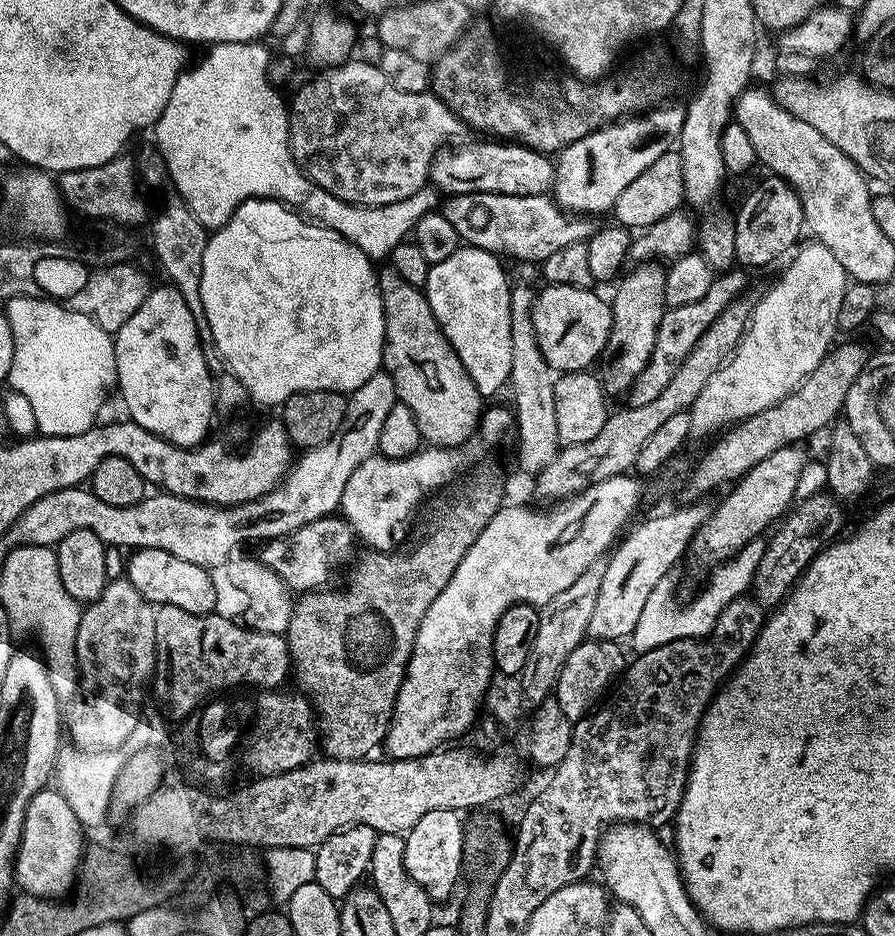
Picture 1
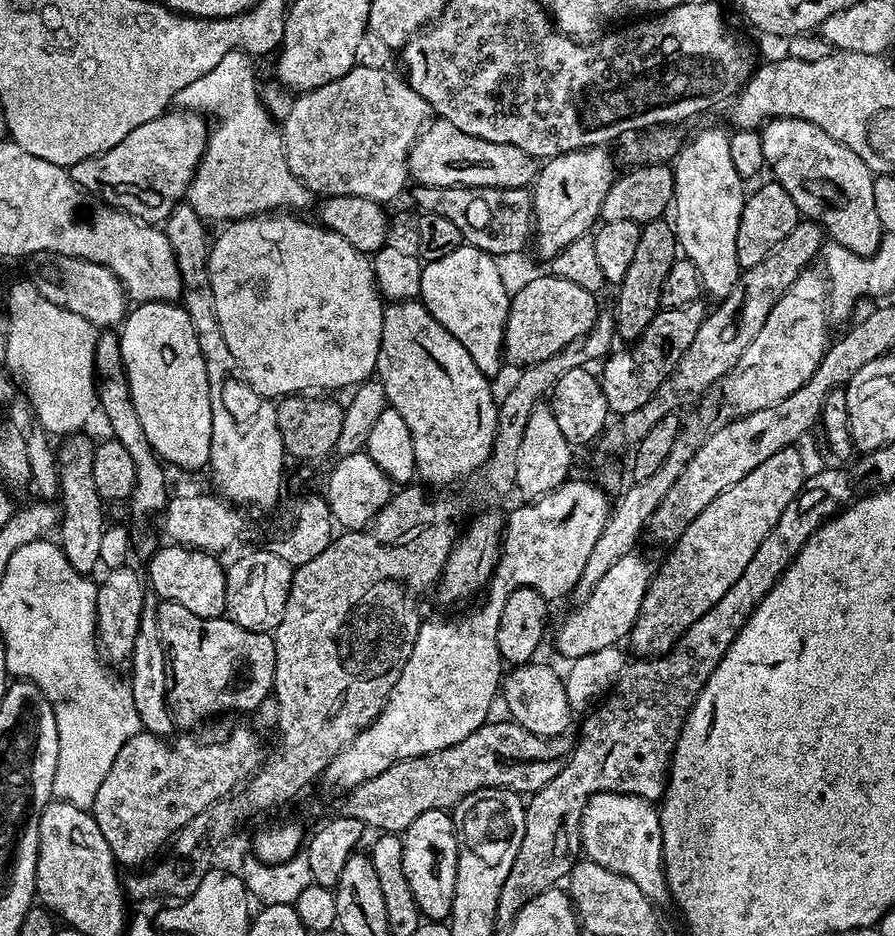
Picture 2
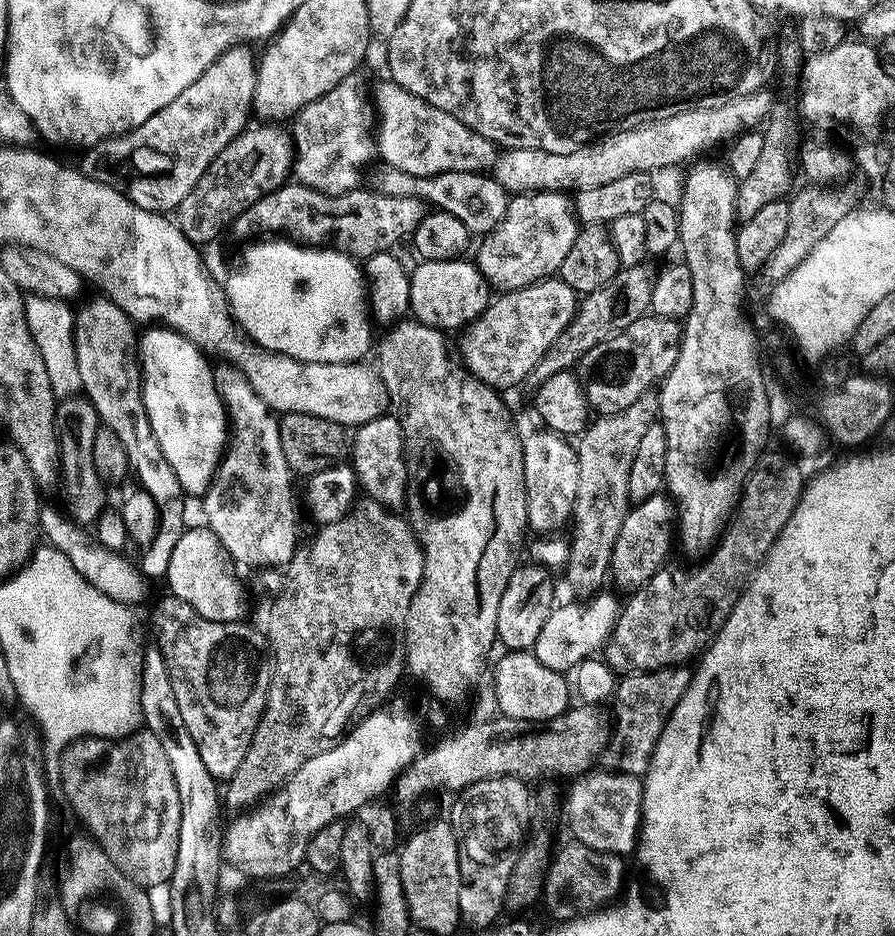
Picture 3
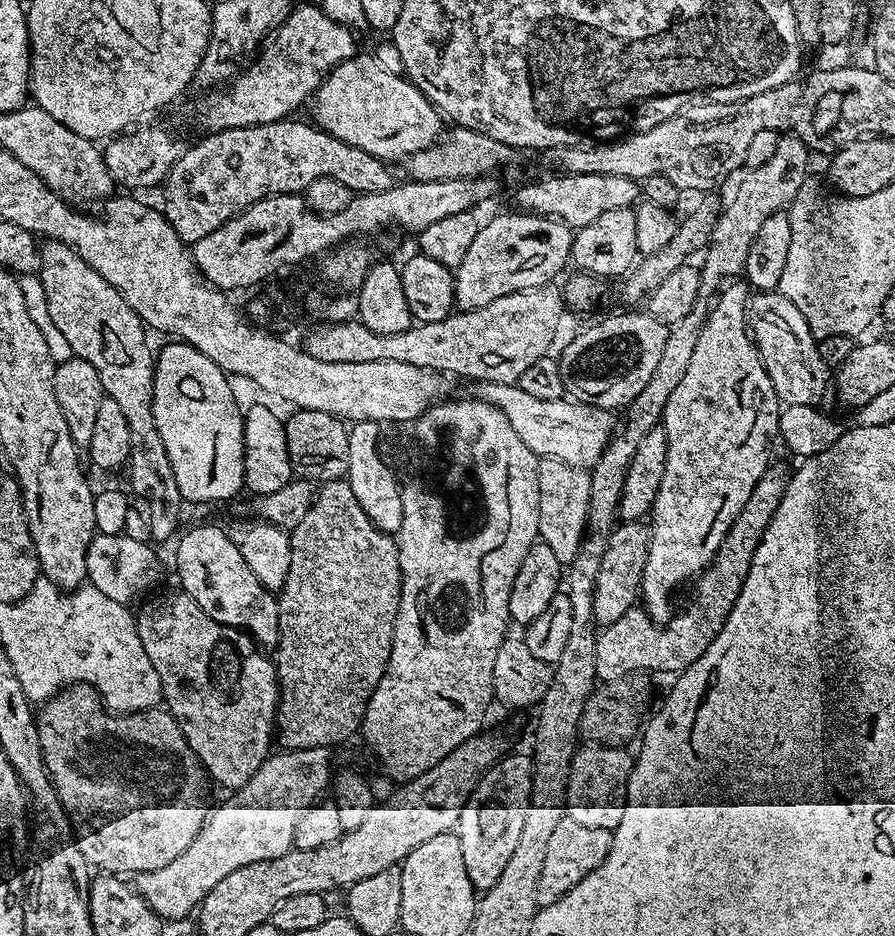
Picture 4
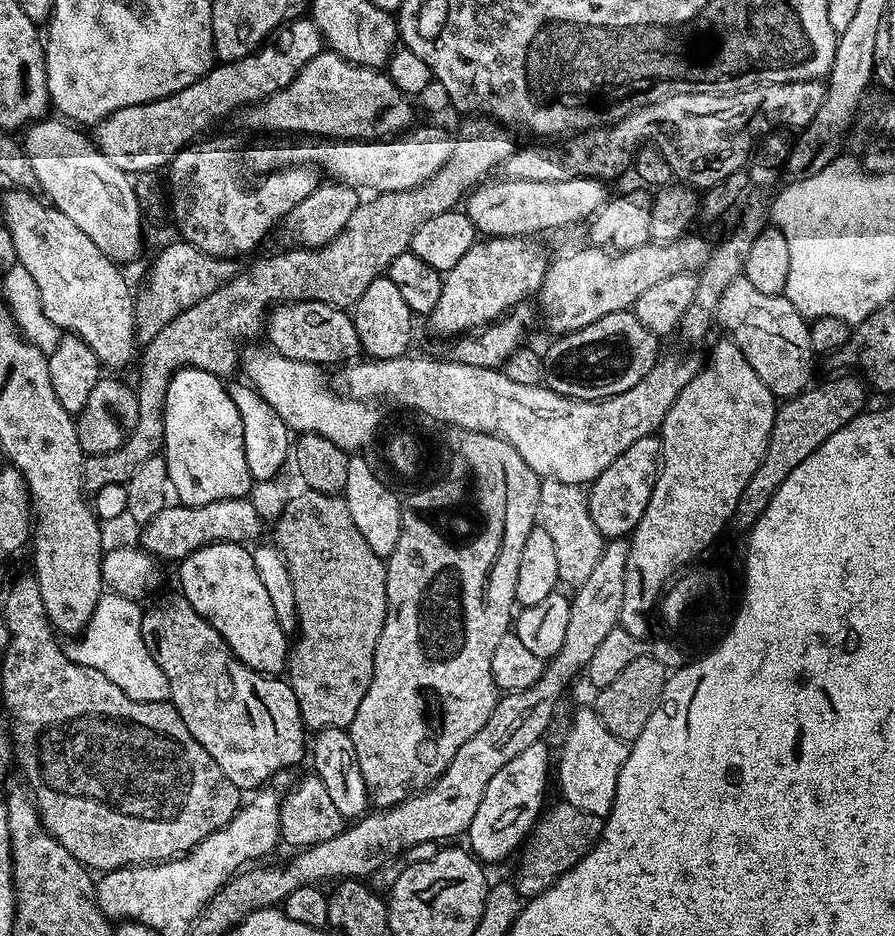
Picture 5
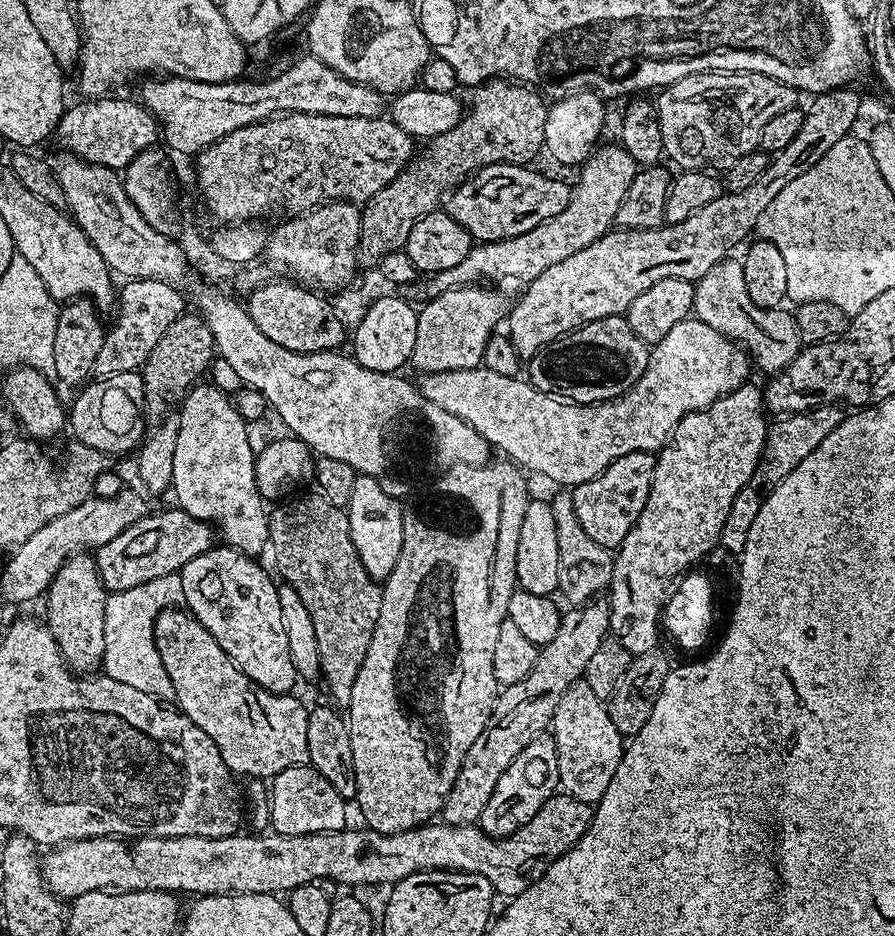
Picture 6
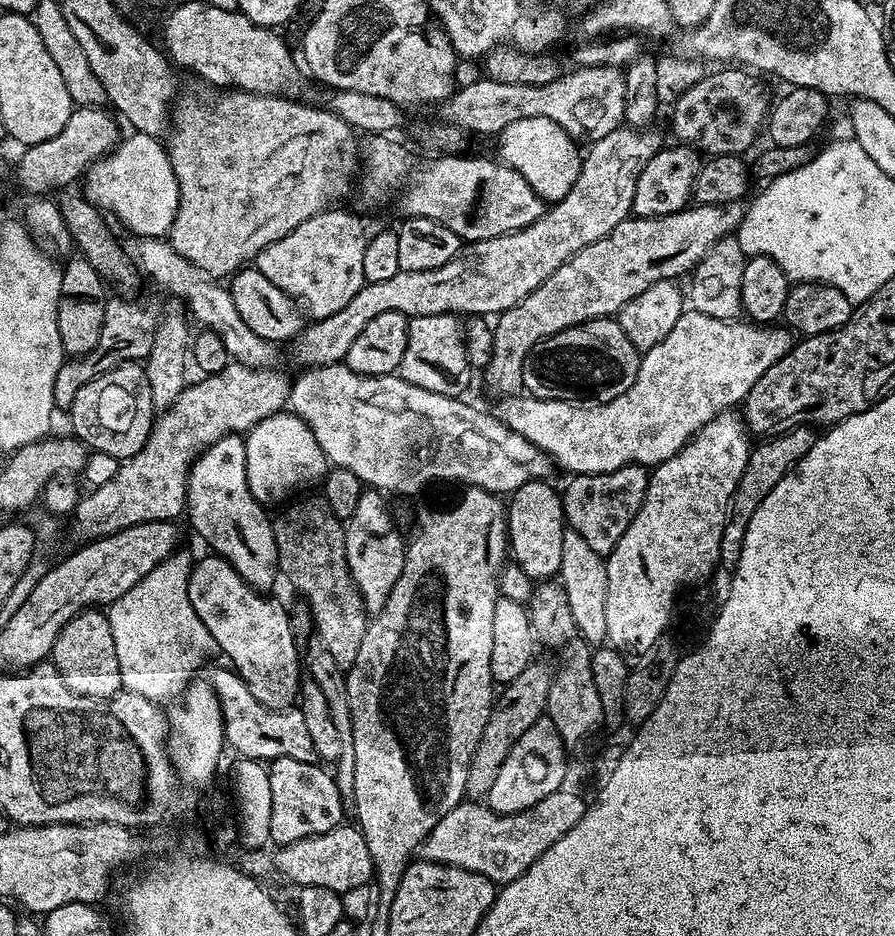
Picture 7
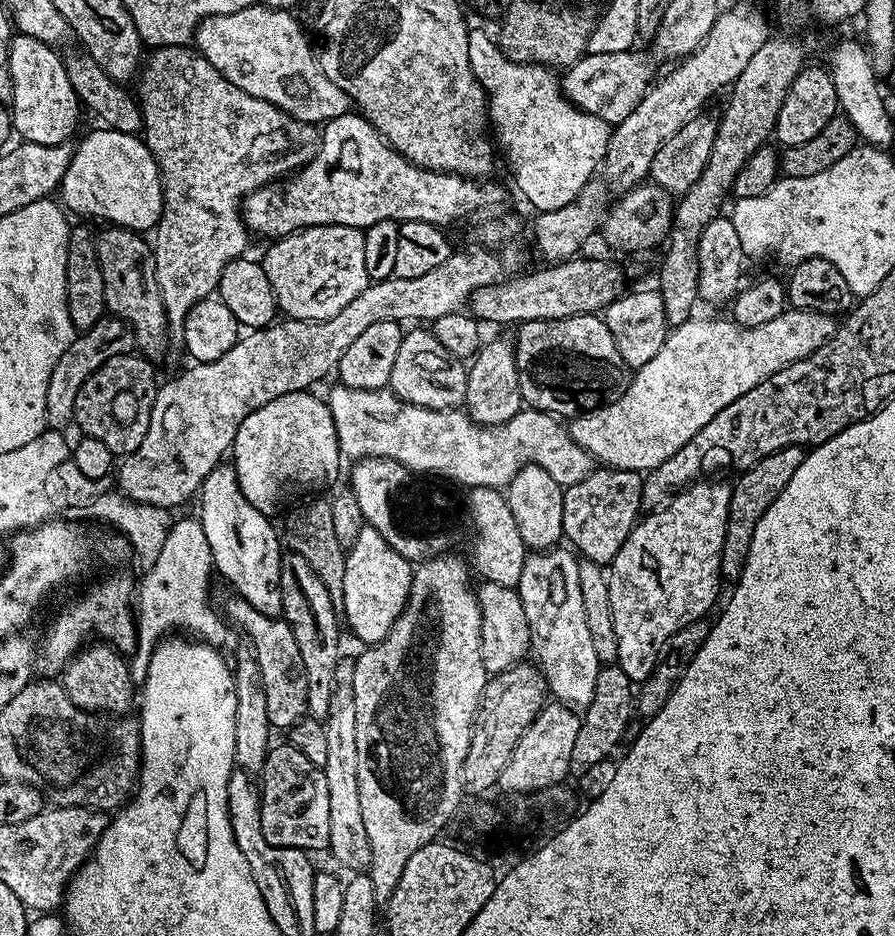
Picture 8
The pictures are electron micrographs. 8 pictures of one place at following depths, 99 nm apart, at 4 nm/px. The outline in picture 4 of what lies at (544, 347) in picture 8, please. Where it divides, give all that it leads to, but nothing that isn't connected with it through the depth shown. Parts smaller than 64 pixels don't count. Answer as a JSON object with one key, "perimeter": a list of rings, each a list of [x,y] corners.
{"perimeter":[[[646,310],[620,312],[584,328],[558,355],[565,393],[596,408],[623,409],[650,382],[650,374],[662,359],[669,325],[655,320]]]}

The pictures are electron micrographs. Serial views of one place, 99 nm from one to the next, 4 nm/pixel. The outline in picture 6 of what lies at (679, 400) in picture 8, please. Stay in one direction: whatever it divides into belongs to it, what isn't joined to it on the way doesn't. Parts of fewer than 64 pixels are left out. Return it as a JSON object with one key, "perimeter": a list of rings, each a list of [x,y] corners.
{"perimeter":[[[689,318],[678,322],[678,326],[674,326],[674,330],[670,330],[670,334],[666,334],[666,338],[662,338],[662,342],[658,342],[651,351],[649,351],[646,370],[642,374],[642,378],[638,378],[638,382],[634,382],[634,386],[629,392],[625,392],[622,396],[617,396],[615,400],[603,400],[600,404],[561,402],[553,393],[538,390],[527,379],[494,374],[494,370],[486,370],[482,366],[479,368],[471,368],[470,370],[425,372],[419,377],[418,387],[421,394],[430,402],[434,402],[434,406],[442,406],[442,410],[450,410],[450,414],[462,418],[467,424],[472,426],[474,430],[478,430],[478,434],[482,434],[482,438],[486,438],[489,446],[495,449],[495,451],[497,448],[498,451],[505,452],[503,455],[507,457],[509,461],[518,462],[521,469],[527,470],[529,473],[531,473],[530,471],[537,472],[538,475],[545,476],[546,479],[553,480],[554,483],[560,484],[556,486],[575,486],[586,482],[590,478],[594,478],[598,474],[602,474],[602,470],[606,470],[606,466],[610,466],[615,460],[631,452],[659,453],[660,449],[668,443],[668,439],[671,438],[672,431],[678,426],[678,422],[684,418],[688,412],[697,412],[702,408],[709,408],[719,396],[725,396],[727,392],[733,392],[735,388],[739,388],[741,384],[749,379],[748,368],[750,369],[750,357],[740,345],[734,343],[730,338],[718,334],[718,330],[713,330],[710,326],[706,326],[706,322]]]}

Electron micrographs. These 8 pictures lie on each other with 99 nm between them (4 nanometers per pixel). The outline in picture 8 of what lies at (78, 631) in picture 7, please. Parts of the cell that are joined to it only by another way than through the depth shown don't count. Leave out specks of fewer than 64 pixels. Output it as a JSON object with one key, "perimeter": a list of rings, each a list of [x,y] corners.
{"perimeter":[[[92,642],[81,648],[64,667],[62,683],[70,702],[87,712],[124,714],[134,704],[134,681],[129,661],[107,642]]]}

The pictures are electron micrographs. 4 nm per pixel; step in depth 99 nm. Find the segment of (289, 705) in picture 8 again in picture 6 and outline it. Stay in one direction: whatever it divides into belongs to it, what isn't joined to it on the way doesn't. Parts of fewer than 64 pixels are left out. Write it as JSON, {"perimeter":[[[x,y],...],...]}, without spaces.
{"perimeter":[[[214,546],[198,557],[191,558],[179,571],[184,604],[187,611],[191,612],[198,622],[202,622],[206,630],[210,630],[214,642],[222,646],[224,653],[254,681],[257,688],[288,694],[293,691],[292,687],[298,684],[298,677],[294,670],[294,662],[290,662],[286,629],[282,627],[282,609],[278,607],[278,584],[268,577],[267,570],[259,564],[260,562],[259,559],[227,546]]]}

